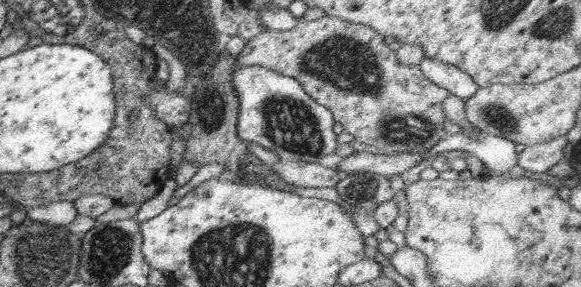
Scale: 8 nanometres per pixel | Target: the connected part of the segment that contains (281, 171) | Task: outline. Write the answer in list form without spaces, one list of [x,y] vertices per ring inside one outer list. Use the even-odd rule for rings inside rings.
[[[282,160],[270,166],[282,179],[299,187],[335,187],[340,181],[339,171],[332,171],[319,162]]]

